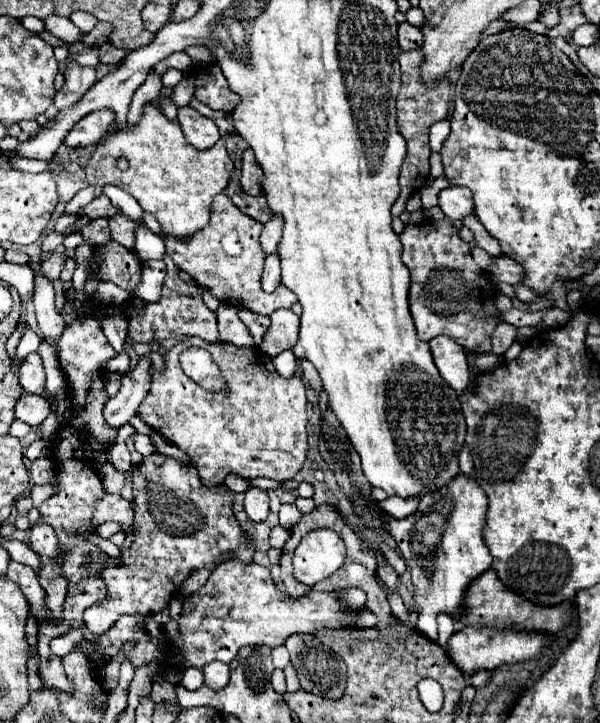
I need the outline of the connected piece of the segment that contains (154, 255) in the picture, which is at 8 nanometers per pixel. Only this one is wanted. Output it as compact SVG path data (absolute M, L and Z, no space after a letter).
M142 225L136 231L136 255L146 261L146 259L164 259L164 239L154 235L146 225Z

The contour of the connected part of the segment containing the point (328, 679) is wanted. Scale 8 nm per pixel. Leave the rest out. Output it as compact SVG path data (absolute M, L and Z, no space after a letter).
M314 633L292 635L286 639L284 647L290 653L290 663L296 669L300 687L312 695L320 695L326 699L340 699L346 689L346 665L344 661L330 649L322 649Z

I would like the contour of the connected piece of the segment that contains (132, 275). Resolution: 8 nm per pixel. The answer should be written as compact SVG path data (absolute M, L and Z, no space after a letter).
M108 241L104 245L102 257L104 261L100 263L98 279L112 281L118 287L126 287L126 289L134 289L140 283L142 263L132 251L128 251L116 241Z

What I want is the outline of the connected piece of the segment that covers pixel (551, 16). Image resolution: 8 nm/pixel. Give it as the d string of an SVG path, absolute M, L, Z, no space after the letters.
M550 5L542 15L540 15L540 21L548 27L548 29L552 29L552 27L556 27L558 25L558 21L560 21L560 15L558 15L558 7L554 7L554 5Z

